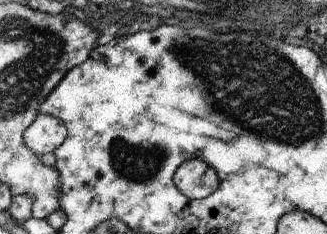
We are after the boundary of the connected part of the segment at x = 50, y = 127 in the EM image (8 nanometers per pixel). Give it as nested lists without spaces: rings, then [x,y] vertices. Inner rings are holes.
[[[40,115],[24,131],[24,145],[32,149],[38,157],[54,153],[68,139],[68,129],[62,119],[54,115]]]

